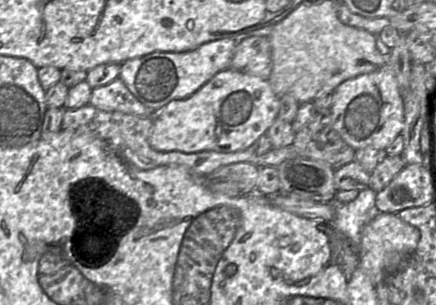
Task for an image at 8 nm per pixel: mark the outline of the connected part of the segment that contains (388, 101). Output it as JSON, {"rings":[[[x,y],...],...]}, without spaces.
{"rings":[[[389,64],[342,82],[333,93],[332,126],[353,149],[386,149],[401,133],[404,106],[394,70]]]}

